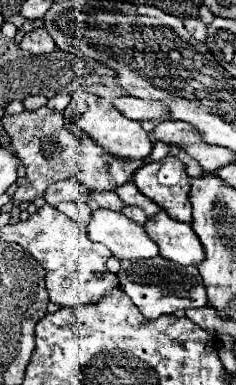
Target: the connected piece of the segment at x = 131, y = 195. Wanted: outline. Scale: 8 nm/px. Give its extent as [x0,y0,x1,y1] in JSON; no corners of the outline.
[115,178,161,216]

